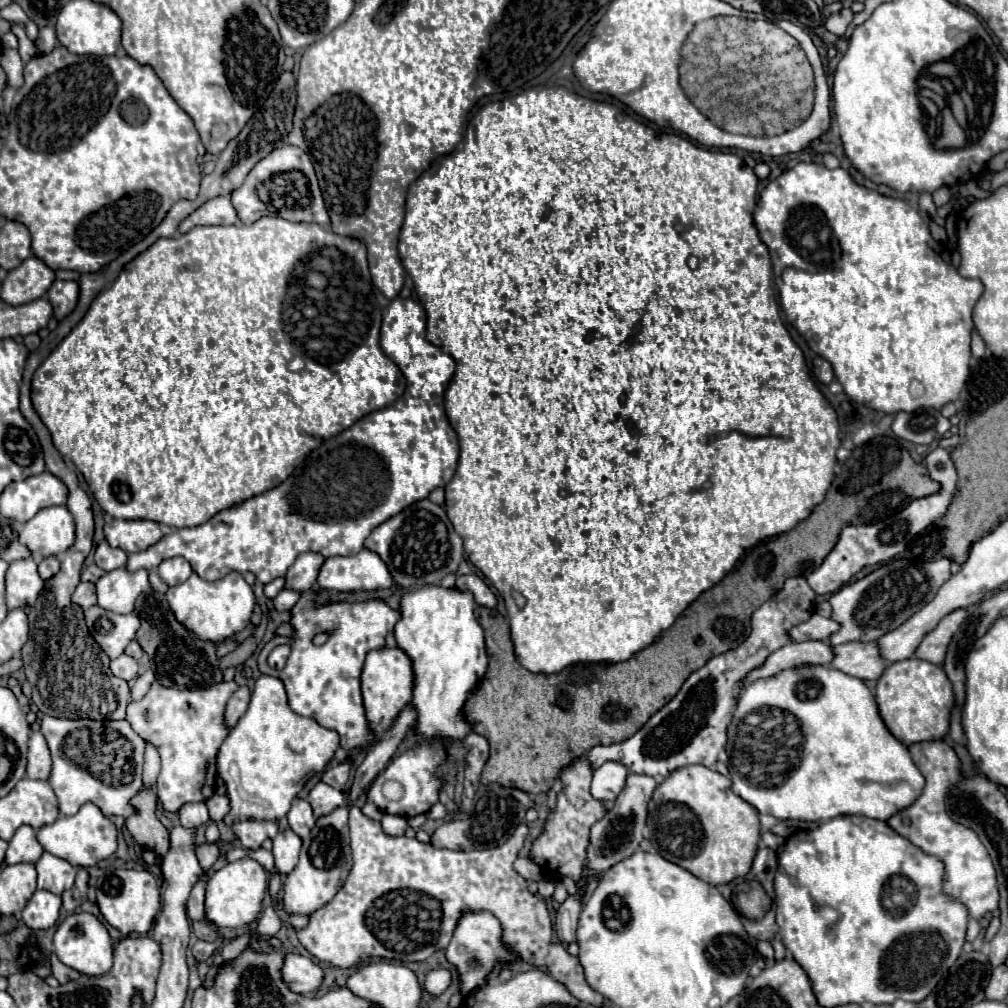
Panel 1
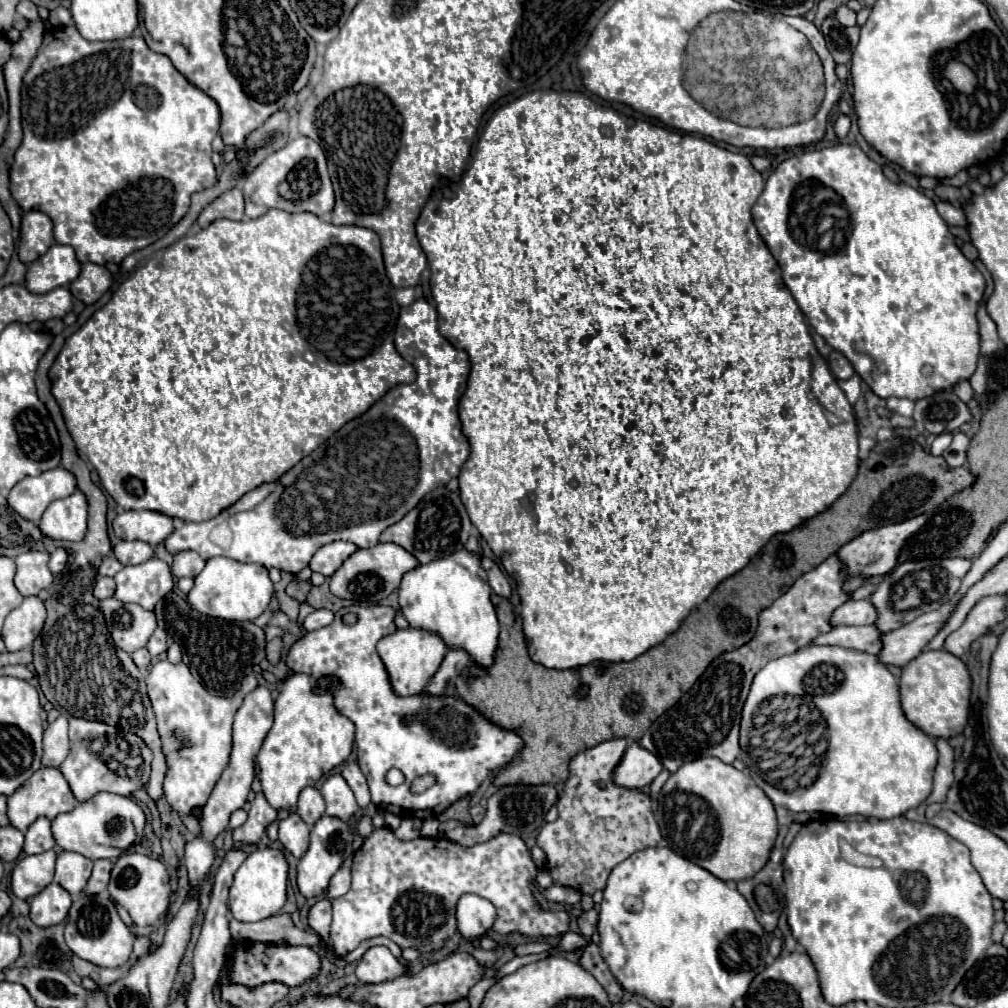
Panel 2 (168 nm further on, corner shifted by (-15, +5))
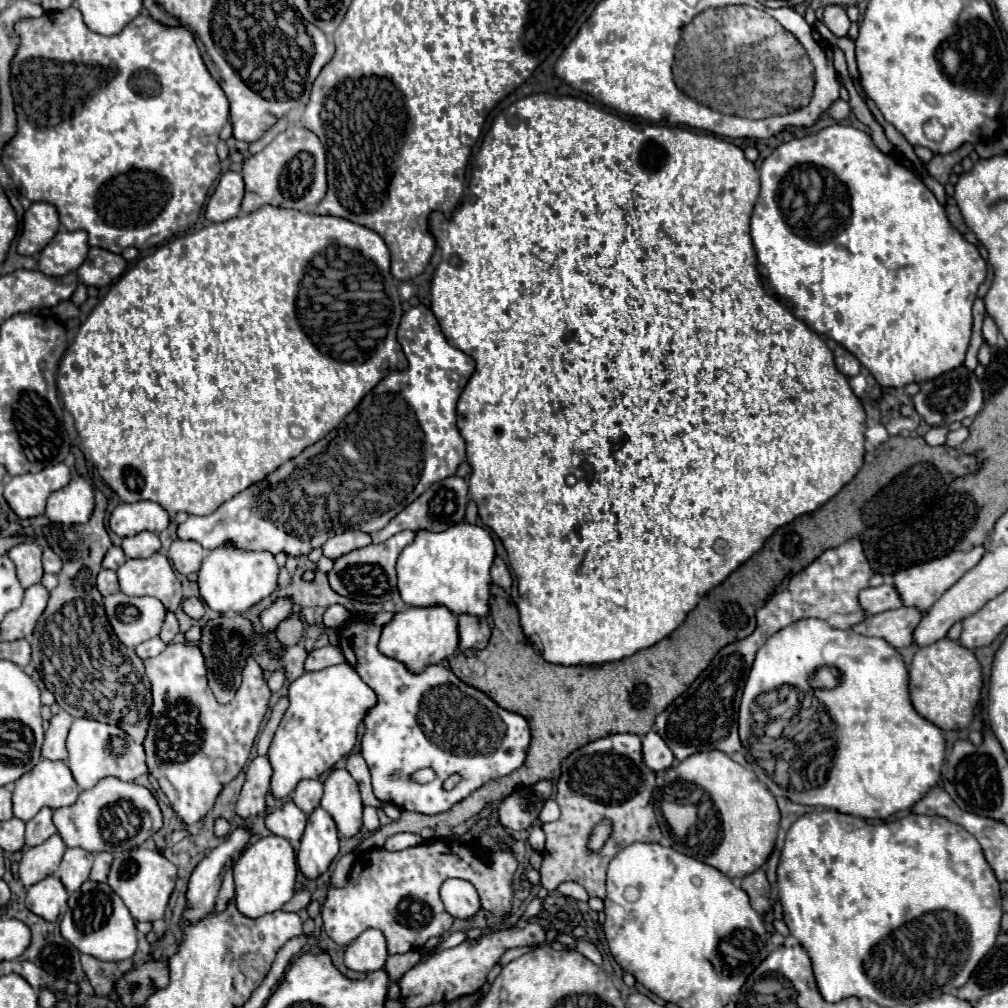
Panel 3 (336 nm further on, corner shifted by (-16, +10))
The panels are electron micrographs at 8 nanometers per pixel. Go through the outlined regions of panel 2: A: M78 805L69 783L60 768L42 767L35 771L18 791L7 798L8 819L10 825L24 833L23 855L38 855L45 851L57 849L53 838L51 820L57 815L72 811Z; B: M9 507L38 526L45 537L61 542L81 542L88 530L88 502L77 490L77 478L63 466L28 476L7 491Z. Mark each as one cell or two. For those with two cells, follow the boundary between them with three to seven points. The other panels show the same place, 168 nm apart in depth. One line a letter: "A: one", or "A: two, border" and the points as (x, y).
A: two, border (50, 820), (46, 817), (39, 817), (24, 834)
B: two, border (77, 491), (75, 490), (63, 498), (56, 499), (42, 513), (37, 524)

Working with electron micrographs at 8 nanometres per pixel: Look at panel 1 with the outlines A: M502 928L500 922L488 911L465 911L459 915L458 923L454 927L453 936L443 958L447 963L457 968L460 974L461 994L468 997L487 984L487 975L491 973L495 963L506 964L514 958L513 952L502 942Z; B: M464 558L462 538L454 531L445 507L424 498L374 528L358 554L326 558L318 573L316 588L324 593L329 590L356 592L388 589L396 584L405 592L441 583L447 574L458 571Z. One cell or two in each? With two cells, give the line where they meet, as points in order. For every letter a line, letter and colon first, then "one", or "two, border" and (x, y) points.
A: one
B: two, border (364, 547), (371, 549), (383, 561), (395, 583)

